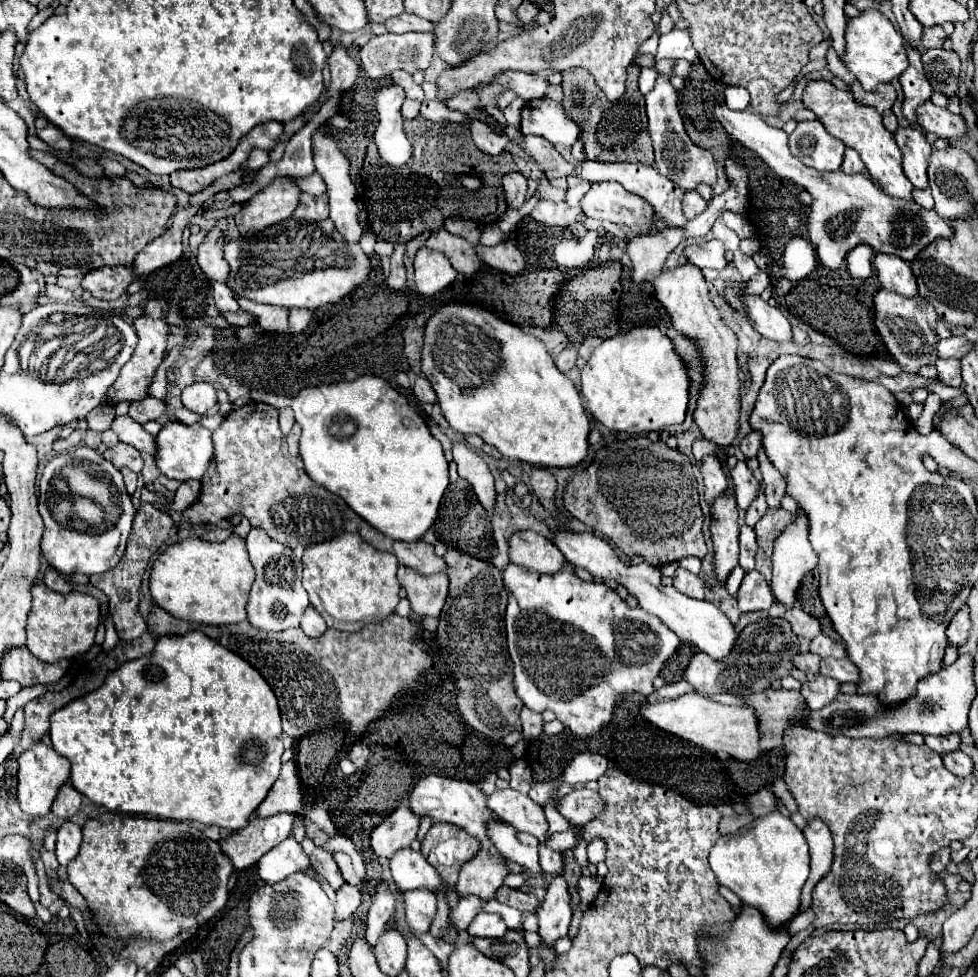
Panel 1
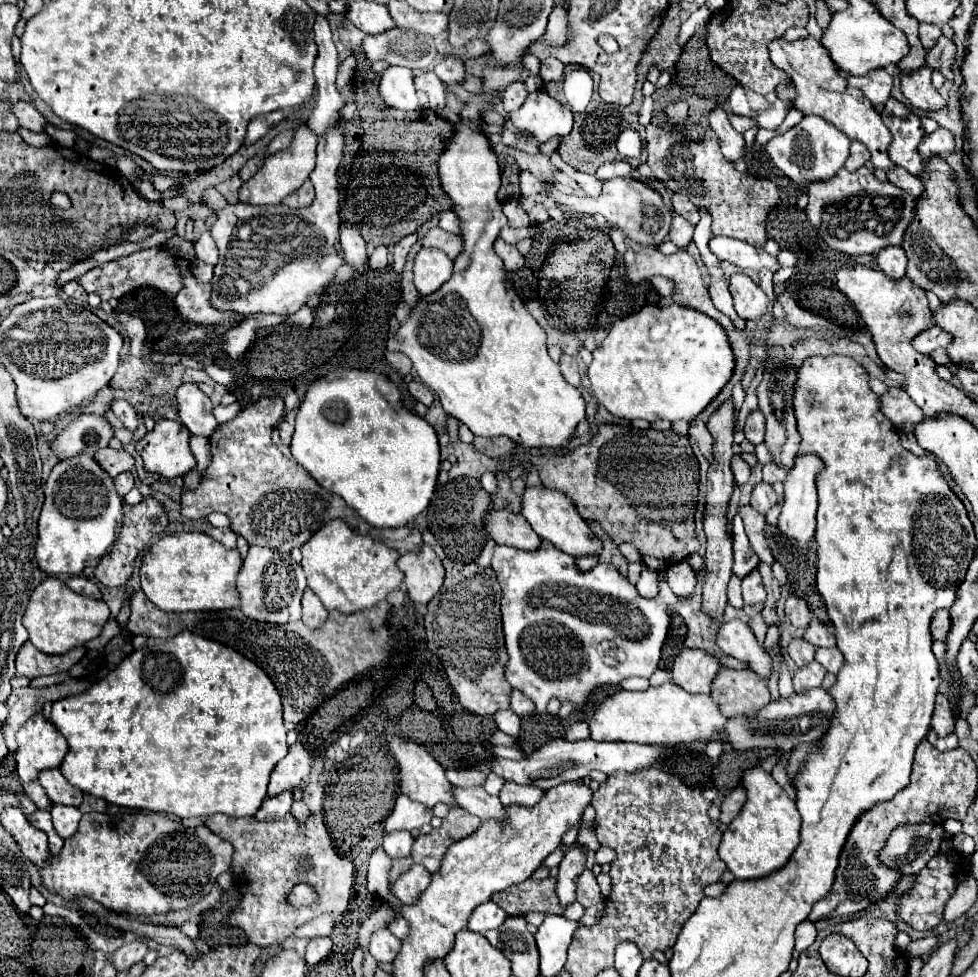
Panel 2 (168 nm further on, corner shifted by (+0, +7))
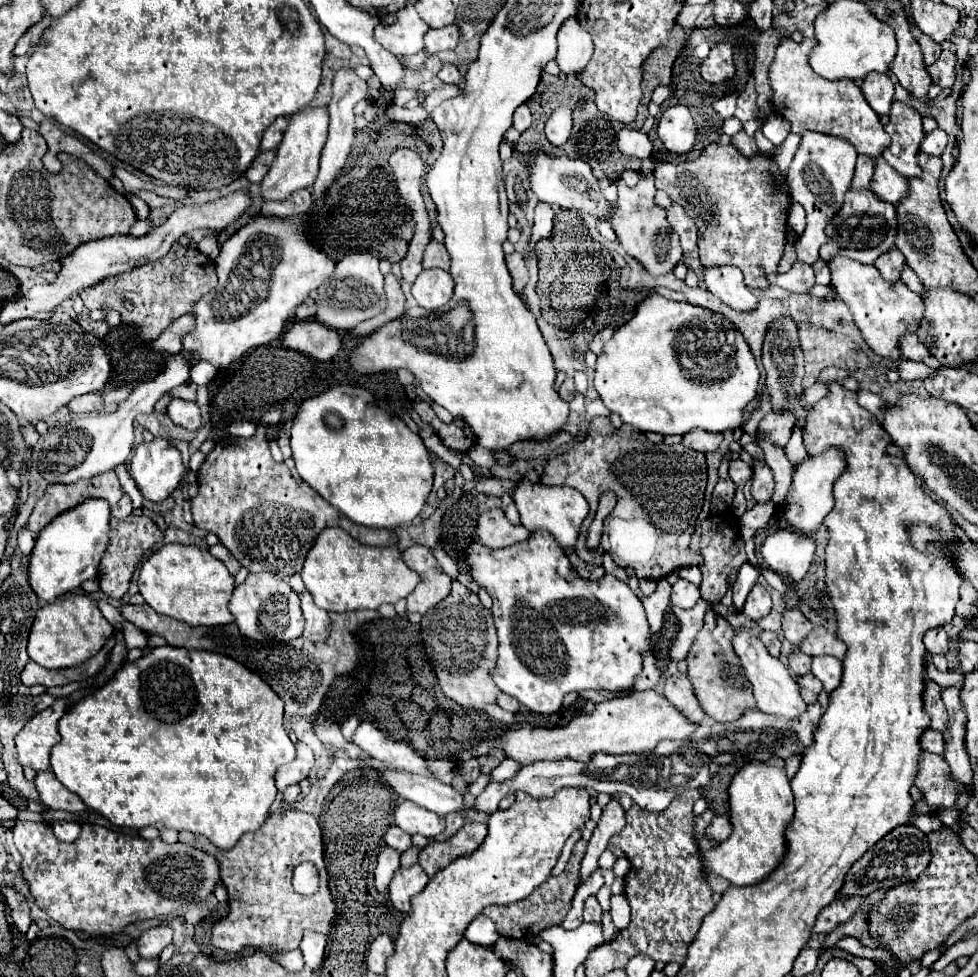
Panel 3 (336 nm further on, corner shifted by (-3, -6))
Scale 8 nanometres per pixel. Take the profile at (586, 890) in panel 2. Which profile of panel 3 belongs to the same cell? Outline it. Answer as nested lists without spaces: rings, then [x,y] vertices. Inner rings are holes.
[[[591,895],[591,897],[585,901],[583,921],[601,921],[601,905],[599,905],[599,901],[597,901],[595,895]]]

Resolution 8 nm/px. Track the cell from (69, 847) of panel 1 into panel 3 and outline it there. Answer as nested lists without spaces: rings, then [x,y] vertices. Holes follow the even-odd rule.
[[[53,821],[51,827],[55,831],[55,837],[61,841],[75,841],[81,833],[81,825],[77,821]]]

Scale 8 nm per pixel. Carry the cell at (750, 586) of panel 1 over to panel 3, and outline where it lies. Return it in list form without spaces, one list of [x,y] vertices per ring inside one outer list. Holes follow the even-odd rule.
[[[755,585],[743,605],[743,615],[747,615],[753,621],[759,621],[763,615],[767,615],[771,609],[771,595],[765,587]]]

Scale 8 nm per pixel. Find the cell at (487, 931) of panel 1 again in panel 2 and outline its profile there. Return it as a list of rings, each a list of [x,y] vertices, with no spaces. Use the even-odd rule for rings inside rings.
[[[484,902],[478,908],[474,908],[474,912],[468,920],[468,930],[484,934],[486,930],[502,926],[506,918],[508,918],[508,914],[502,908],[498,908],[494,902]]]

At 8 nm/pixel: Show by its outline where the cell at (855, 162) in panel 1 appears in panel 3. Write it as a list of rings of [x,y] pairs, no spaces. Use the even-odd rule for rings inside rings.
[[[859,155],[857,157],[857,169],[855,169],[855,177],[853,177],[851,187],[853,189],[869,189],[869,183],[873,179],[873,173],[875,173],[873,159],[867,157],[867,155]]]

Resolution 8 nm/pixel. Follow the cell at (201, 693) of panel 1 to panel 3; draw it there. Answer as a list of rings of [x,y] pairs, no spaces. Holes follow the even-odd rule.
[[[157,647],[149,655],[125,663],[115,677],[101,687],[97,693],[81,699],[75,703],[61,719],[59,719],[59,733],[61,741],[51,751],[51,769],[57,775],[57,779],[75,795],[83,799],[83,803],[91,809],[95,809],[99,815],[107,817],[115,825],[145,829],[145,827],[157,827],[161,829],[175,829],[175,831],[191,831],[195,835],[205,835],[215,843],[217,847],[231,849],[243,833],[257,831],[265,819],[269,817],[269,807],[275,801],[277,789],[275,789],[275,771],[291,763],[295,759],[295,745],[285,733],[283,727],[283,701],[259,679],[259,675],[247,671],[241,663],[235,663],[233,659],[227,659],[223,655],[211,655],[211,651],[187,651],[177,647]]]

